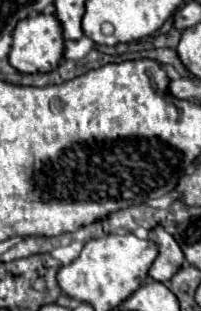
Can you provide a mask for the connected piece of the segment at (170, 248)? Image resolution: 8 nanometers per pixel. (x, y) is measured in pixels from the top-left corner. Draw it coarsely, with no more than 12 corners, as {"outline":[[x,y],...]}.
{"outline":[[164,227],[148,235],[158,257],[148,275],[166,283],[184,263],[184,253]]}

